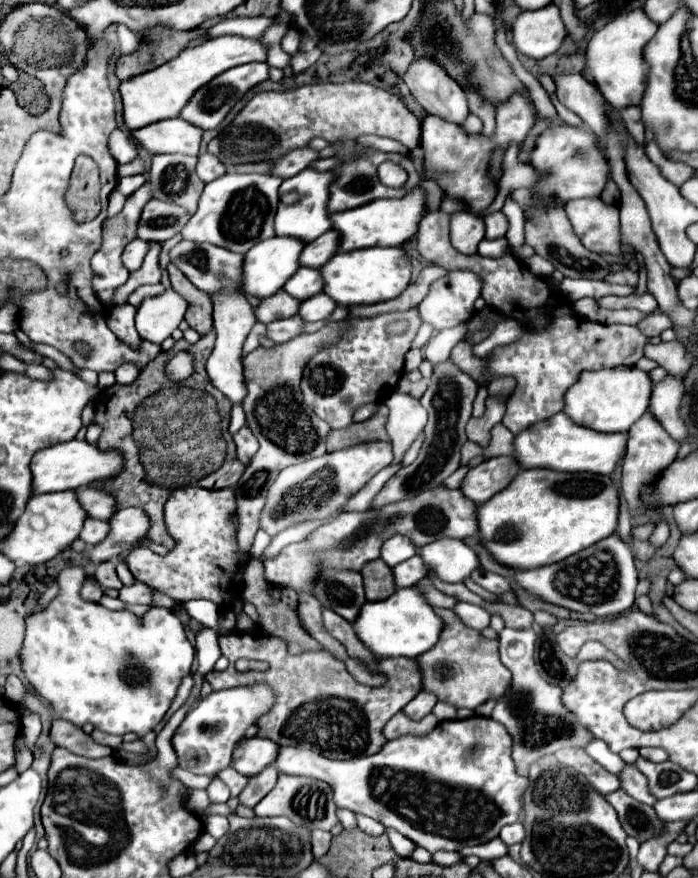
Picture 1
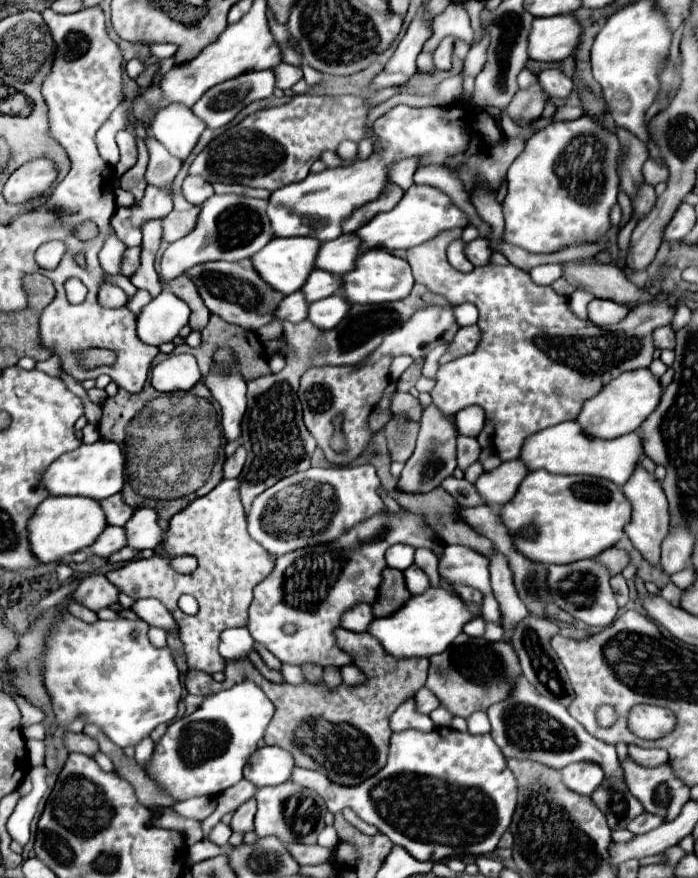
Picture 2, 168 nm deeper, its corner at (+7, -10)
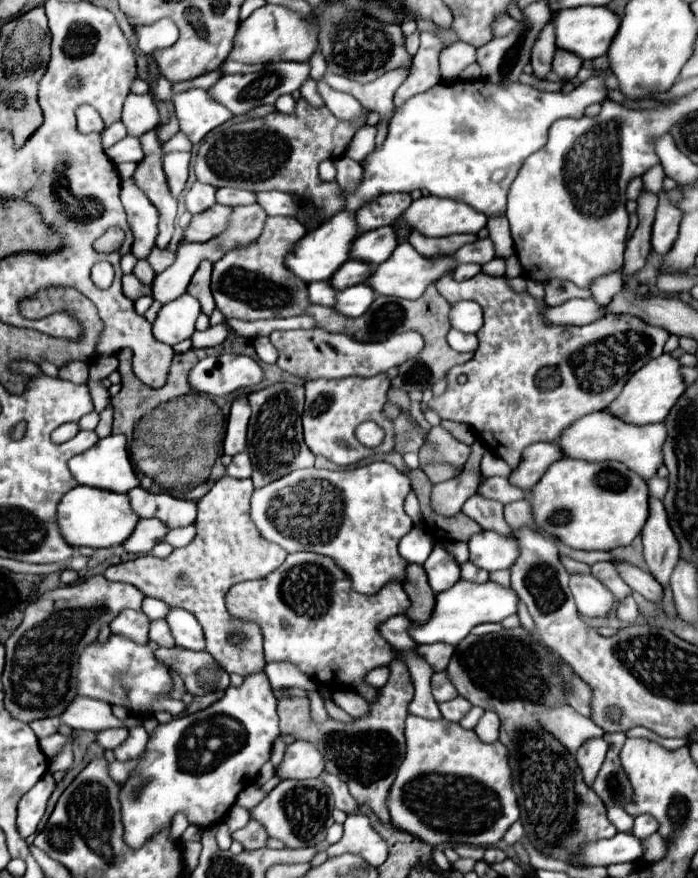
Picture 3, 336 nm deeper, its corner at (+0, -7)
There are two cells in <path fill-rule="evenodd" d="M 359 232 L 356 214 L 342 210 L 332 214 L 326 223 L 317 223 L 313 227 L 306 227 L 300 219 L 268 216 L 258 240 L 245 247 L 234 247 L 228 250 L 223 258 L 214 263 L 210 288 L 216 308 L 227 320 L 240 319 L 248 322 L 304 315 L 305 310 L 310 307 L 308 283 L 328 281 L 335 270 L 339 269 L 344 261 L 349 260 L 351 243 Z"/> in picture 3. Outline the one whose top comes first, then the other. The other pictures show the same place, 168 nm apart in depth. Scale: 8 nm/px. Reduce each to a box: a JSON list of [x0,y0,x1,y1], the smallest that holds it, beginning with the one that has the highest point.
[[284,210,360,284],[210,216,310,321]]

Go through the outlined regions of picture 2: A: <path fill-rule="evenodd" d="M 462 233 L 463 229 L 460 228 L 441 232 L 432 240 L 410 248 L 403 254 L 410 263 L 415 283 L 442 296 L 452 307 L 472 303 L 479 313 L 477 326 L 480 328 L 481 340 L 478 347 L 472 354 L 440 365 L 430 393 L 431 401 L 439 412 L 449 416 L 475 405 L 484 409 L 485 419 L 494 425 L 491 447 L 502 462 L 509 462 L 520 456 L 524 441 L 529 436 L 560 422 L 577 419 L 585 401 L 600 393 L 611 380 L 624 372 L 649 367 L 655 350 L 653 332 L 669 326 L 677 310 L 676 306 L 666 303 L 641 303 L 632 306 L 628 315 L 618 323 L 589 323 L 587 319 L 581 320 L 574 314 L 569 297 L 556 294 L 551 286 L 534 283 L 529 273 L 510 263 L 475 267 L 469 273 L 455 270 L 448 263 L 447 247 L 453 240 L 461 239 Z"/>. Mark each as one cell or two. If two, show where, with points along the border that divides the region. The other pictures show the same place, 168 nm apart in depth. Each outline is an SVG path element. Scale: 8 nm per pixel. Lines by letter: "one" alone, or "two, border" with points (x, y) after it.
A: one

